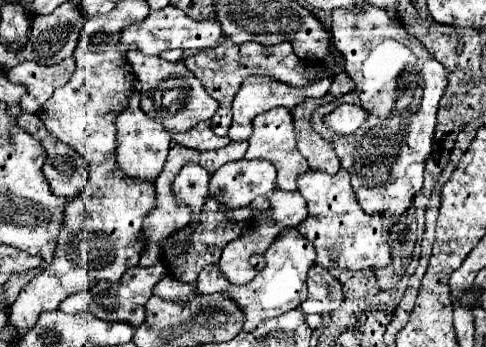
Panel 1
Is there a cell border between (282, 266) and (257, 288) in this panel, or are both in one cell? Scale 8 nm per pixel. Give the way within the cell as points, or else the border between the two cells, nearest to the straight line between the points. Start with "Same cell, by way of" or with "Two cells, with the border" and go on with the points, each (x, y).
Same cell, by way of (272, 283)

